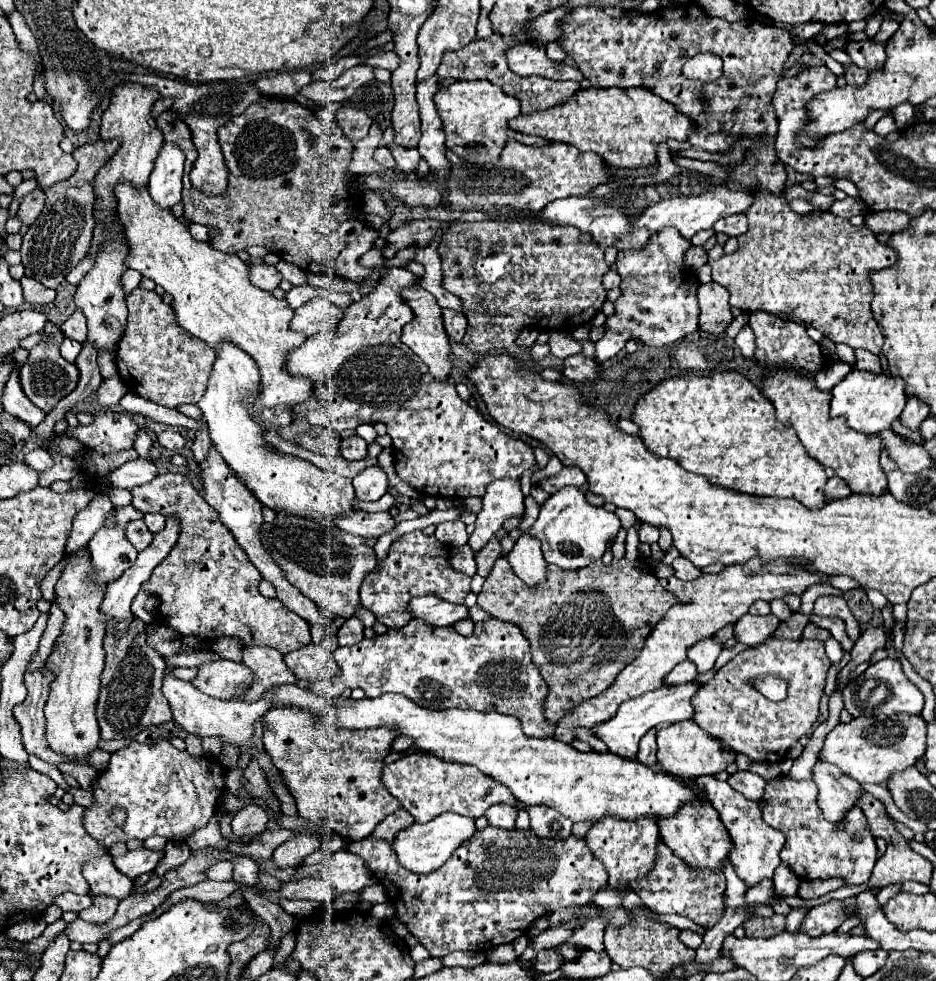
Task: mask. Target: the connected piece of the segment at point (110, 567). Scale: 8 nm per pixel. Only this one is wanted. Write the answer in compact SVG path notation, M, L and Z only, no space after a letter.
M134 506L116 508L116 528L100 528L88 544L92 558L92 582L96 586L118 580L136 562L136 550L126 540L126 524L144 514Z

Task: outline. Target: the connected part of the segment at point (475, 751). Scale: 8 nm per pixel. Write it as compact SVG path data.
M280 684L274 690L272 696L272 704L286 704L286 706L296 706L296 708L304 708L314 712L316 716L324 718L328 712L336 714L336 726L340 728L348 728L348 730L358 730L358 728L376 728L376 726L394 726L402 736L412 736L414 738L414 746L434 754L446 762L458 762L458 764L470 764L476 766L478 770L482 770L484 774L492 776L494 780L498 780L500 784L506 784L510 788L510 792L514 794L514 798L518 798L520 802L524 802L526 806L536 806L536 804L546 804L552 806L556 810L560 810L566 818L570 818L572 822L584 822L584 820L592 820L598 822L600 818L604 818L608 812L624 818L624 820L634 820L640 816L652 816L652 818L660 818L660 816L672 816L678 808L682 808L684 804L700 804L700 800L696 798L696 794L682 786L678 778L656 772L636 760L626 760L620 758L612 752L608 754L598 754L598 752L578 752L572 746L564 744L564 742L556 742L554 738L530 738L522 732L520 728L520 720L516 720L514 716L504 716L504 714L496 714L496 712L476 712L476 710L428 710L428 708L420 708L416 706L412 700L408 700L406 696L400 694L384 694L380 698L362 698L362 700L352 700L352 698L334 698L334 700L324 700L312 692L308 692L302 686L296 684Z

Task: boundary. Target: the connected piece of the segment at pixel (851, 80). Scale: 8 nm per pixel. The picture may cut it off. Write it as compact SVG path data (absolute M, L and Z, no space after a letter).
M848 62L848 64L844 64L844 78L846 78L846 82L850 86L864 86L866 84L866 78L868 78L868 72L864 72L856 64Z

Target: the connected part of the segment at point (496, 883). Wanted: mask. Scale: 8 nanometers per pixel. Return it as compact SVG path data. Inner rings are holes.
M398 808L396 812L392 812L392 816L386 816L366 840L350 842L348 850L358 854L368 864L376 880L386 888L388 900L396 906L396 916L422 942L422 946L426 946L428 952L438 958L444 958L448 952L454 950L486 952L502 944L512 944L516 938L528 932L530 924L536 918L558 908L584 906L602 886L606 886L604 876L608 876L608 872L604 872L600 860L592 856L592 852L584 844L584 838L570 836L566 840L544 840L532 834L530 828L502 830L486 826L484 830L476 830L474 836L466 840L436 872L412 874L398 864L396 856L392 856L392 836L396 836L396 832L412 822L414 818L404 808Z

